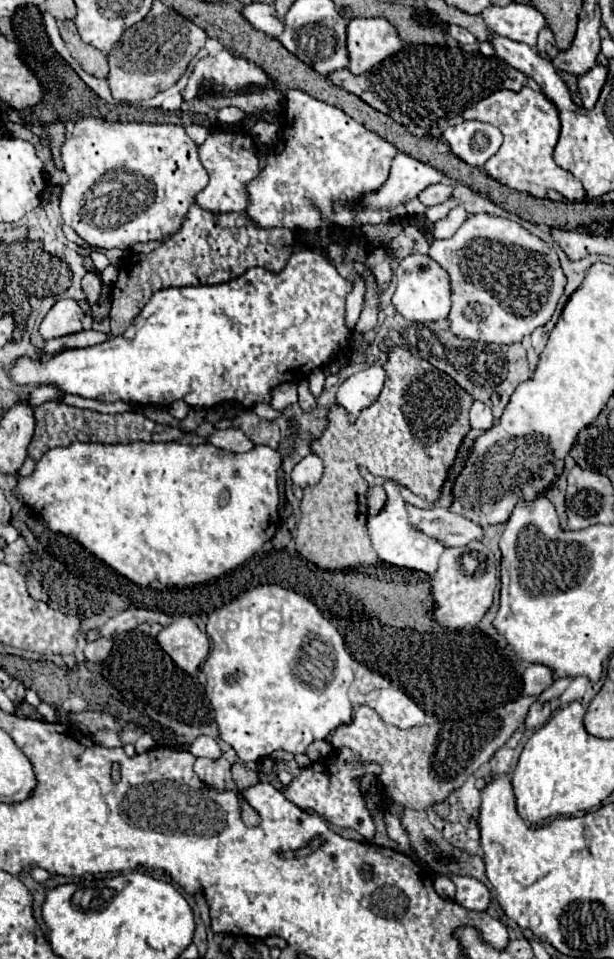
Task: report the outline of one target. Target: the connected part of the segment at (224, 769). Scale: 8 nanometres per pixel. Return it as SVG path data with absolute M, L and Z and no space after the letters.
M198 757L196 763L194 763L194 773L208 787L214 787L214 789L220 789L220 791L222 789L236 791L236 783L232 781L232 775L230 775L230 763L224 757L220 757L220 759Z

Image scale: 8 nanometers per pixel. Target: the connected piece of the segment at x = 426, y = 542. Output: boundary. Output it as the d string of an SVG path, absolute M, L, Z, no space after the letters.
M388 481L384 485L384 491L388 495L386 501L386 509L382 513L378 513L376 517L368 517L368 533L374 545L374 551L378 553L378 557L384 563L396 565L396 567L406 567L406 569L416 569L416 571L424 571L424 573L434 573L440 553L444 551L444 547L438 541L432 541L430 537L424 537L424 533L420 533L418 529L412 529L408 525L408 517L406 517L406 501L400 497L398 493L398 485L396 481Z

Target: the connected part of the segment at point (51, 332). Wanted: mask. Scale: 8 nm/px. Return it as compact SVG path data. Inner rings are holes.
M60 299L40 323L40 335L48 341L68 333L78 333L82 329L82 323L80 323L82 317L84 317L84 311L80 309L78 301Z

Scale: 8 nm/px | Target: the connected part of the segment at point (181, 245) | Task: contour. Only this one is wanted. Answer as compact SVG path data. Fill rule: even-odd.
M192 205L190 207L190 211L188 211L188 215L184 217L184 221L182 221L182 227L180 227L180 231L178 233L174 233L172 237L168 237L168 239L164 239L164 243L158 247L158 249L154 249L152 253L148 253L148 255L132 255L132 257L128 257L126 261L124 261L124 265L120 267L120 275L118 275L118 281L114 283L114 287L112 287L112 309L110 309L110 331L112 331L112 335L120 335L120 333L124 333L124 329L128 329L130 327L130 323L132 323L132 319L140 313L140 309L148 303L148 299L150 299L150 295L152 295L152 291L158 291L158 289L166 289L166 287L190 287L190 285L216 285L216 283L226 283L226 281L232 281L232 279L236 279L238 275L242 275L246 269L250 269L250 267L264 267L264 269L268 269L268 271L272 271L272 273L278 273L278 271L282 271L284 269L284 265L286 265L286 259L290 259L290 255L292 255L292 245L294 245L294 235L292 235L292 231L290 229L260 229L260 227L256 227L254 225L254 221L252 219L248 219L246 217L246 213L242 211L242 213L208 213L206 209L200 209L198 205ZM282 231L288 231L288 257L286 257L286 253L282 251L282 247L280 247L280 251L278 251L278 241L282 243L284 241L284 237L282 237Z

